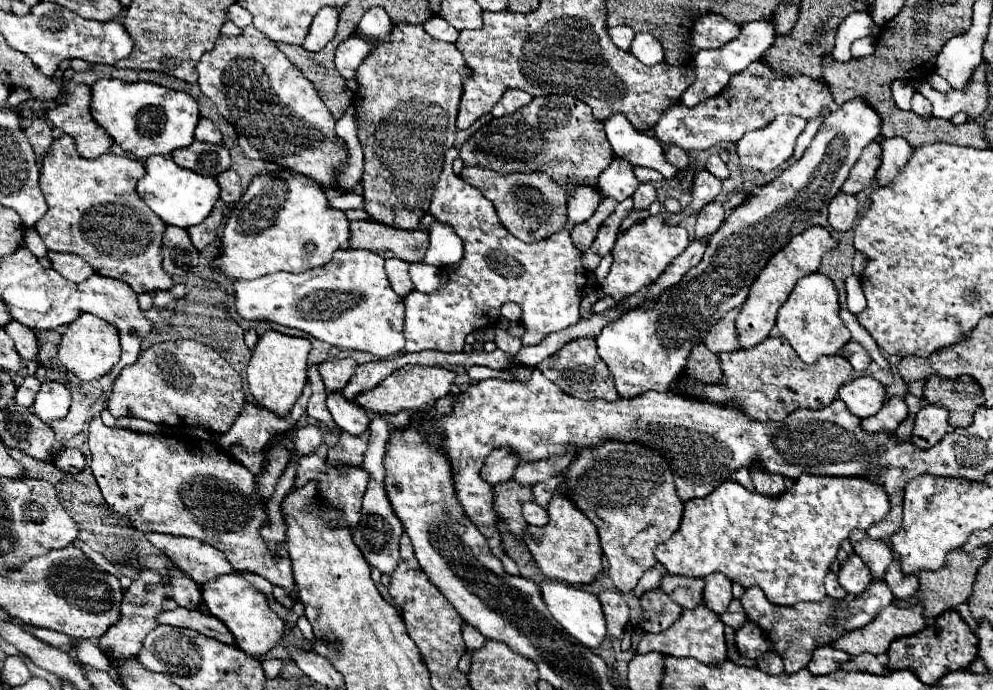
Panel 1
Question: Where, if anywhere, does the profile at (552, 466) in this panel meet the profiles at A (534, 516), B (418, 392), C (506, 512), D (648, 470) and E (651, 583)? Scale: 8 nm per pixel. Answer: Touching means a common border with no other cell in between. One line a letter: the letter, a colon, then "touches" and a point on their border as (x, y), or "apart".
A: apart
B: apart
C: touches (520, 483)
D: touches (556, 476)
E: apart

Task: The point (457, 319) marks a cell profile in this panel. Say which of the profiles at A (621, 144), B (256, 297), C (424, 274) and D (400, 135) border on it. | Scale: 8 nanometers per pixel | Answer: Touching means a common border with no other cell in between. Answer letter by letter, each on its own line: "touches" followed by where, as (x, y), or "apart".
A: touches (624, 159)
B: touches (403, 322)
C: touches (435, 289)
D: touches (438, 178)

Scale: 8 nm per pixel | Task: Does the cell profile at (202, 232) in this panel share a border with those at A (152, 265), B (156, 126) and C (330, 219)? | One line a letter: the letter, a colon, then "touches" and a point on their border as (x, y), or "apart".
A: apart
B: apart
C: touches (220, 228)

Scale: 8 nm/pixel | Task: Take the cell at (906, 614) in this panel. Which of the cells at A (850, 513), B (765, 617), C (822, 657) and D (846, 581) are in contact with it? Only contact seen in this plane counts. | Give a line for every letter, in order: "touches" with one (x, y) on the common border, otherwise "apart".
A: apart
B: touches (863, 625)
C: touches (839, 649)
D: apart

